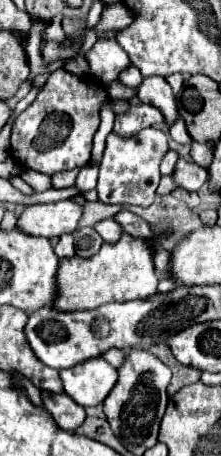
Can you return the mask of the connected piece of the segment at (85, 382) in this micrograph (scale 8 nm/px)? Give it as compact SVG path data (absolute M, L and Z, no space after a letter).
M93 357L73 365L71 369L63 369L59 375L63 379L65 393L81 407L101 405L117 381L117 369L103 357Z

